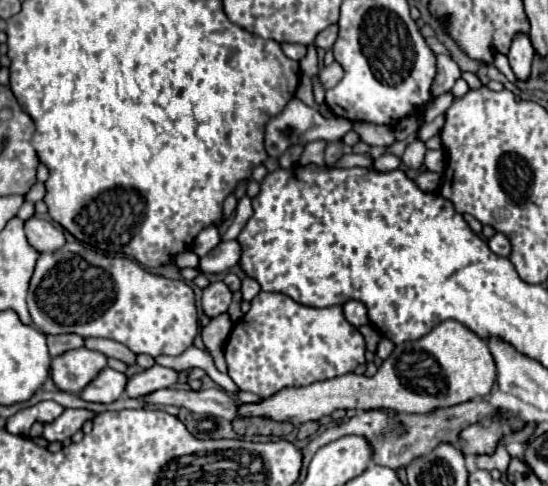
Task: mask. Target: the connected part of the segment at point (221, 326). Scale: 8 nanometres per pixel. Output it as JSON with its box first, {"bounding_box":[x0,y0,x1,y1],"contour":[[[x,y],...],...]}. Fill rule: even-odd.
{"bounding_box":[201,314,233,372],"contour":[[[221,314],[217,318],[213,318],[207,326],[201,330],[201,338],[203,343],[213,358],[216,368],[222,372],[227,372],[227,365],[224,358],[224,345],[229,332],[233,329],[233,324],[229,320],[229,314]]]}

